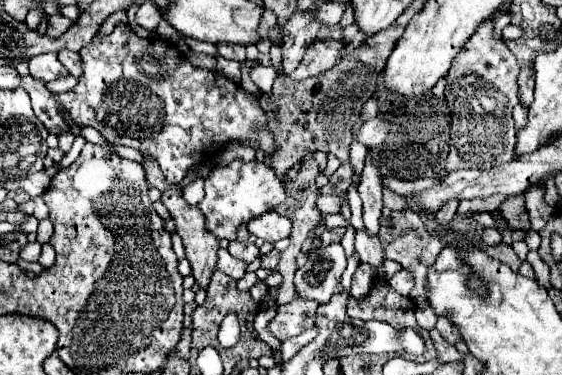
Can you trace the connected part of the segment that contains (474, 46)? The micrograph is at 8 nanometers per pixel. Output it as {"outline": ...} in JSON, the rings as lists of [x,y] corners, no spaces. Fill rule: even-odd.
{"outline":[[[484,19],[478,29],[474,31],[474,37],[470,37],[460,49],[460,53],[454,59],[454,67],[450,67],[446,75],[446,101],[452,117],[450,127],[450,153],[446,159],[446,173],[456,169],[490,169],[496,165],[504,165],[514,159],[514,145],[516,145],[516,129],[512,121],[512,109],[516,107],[518,99],[518,63],[510,49],[506,47],[504,39],[494,37],[494,23],[492,19]]]}

